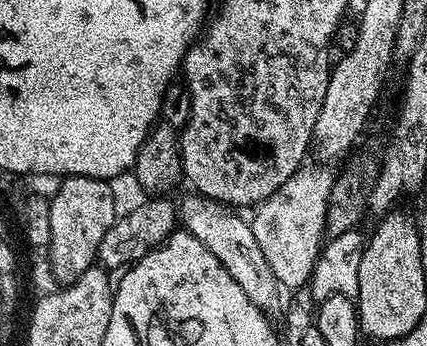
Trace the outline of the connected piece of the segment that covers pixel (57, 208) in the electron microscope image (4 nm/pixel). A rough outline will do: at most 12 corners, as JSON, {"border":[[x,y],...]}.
{"border":[[67,176],[50,195],[45,254],[59,284],[96,265],[112,183]]}

